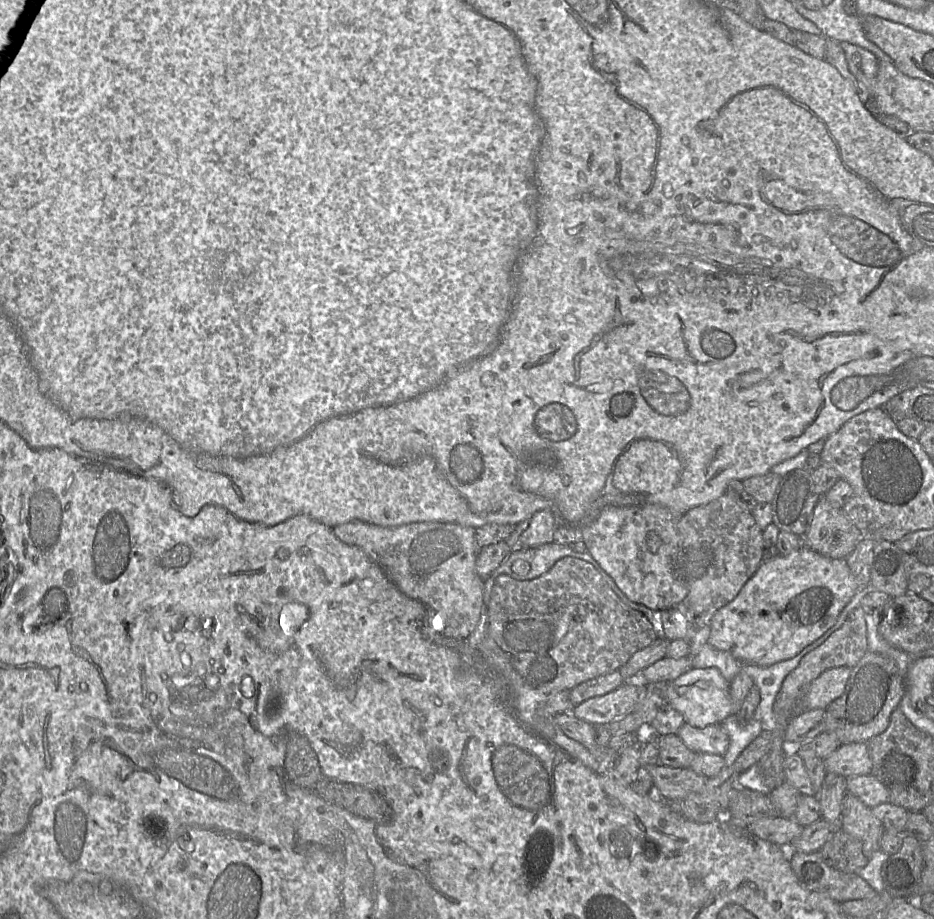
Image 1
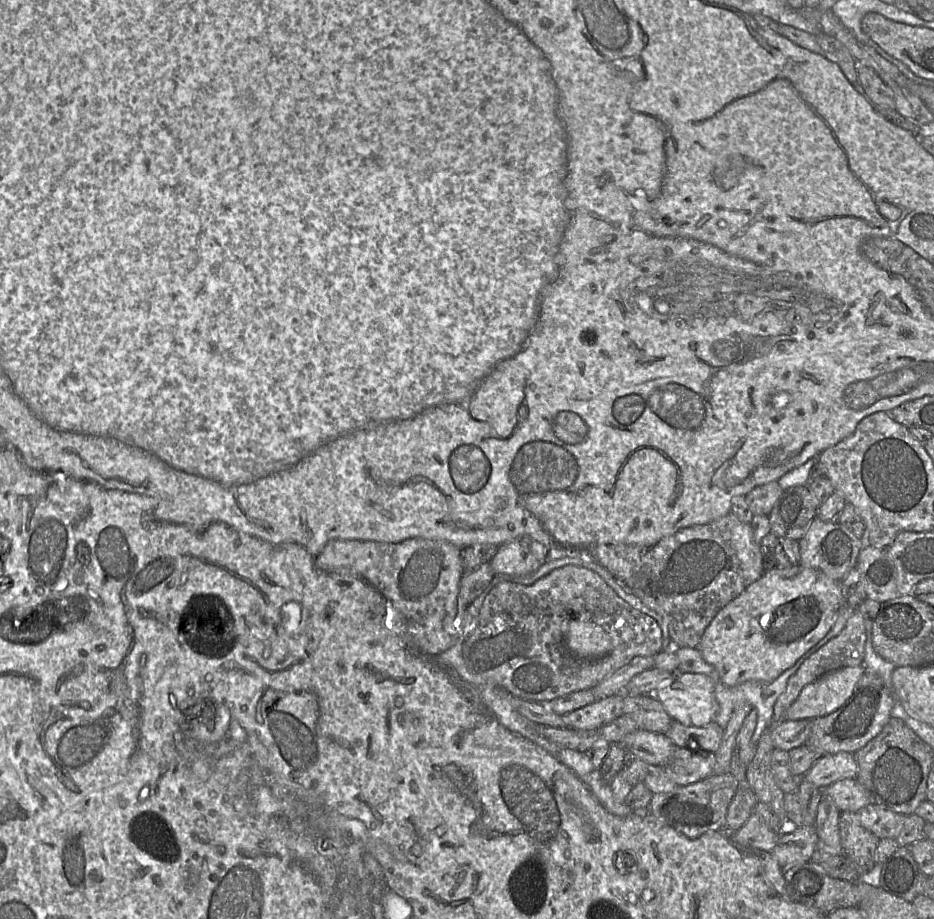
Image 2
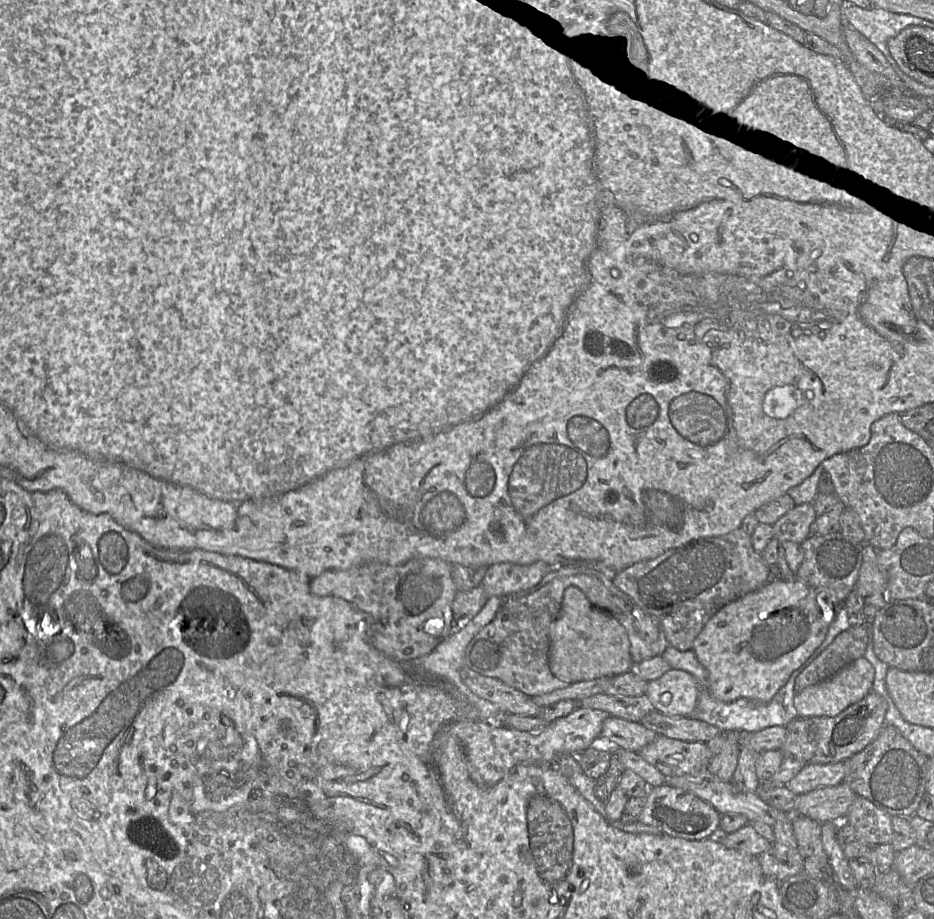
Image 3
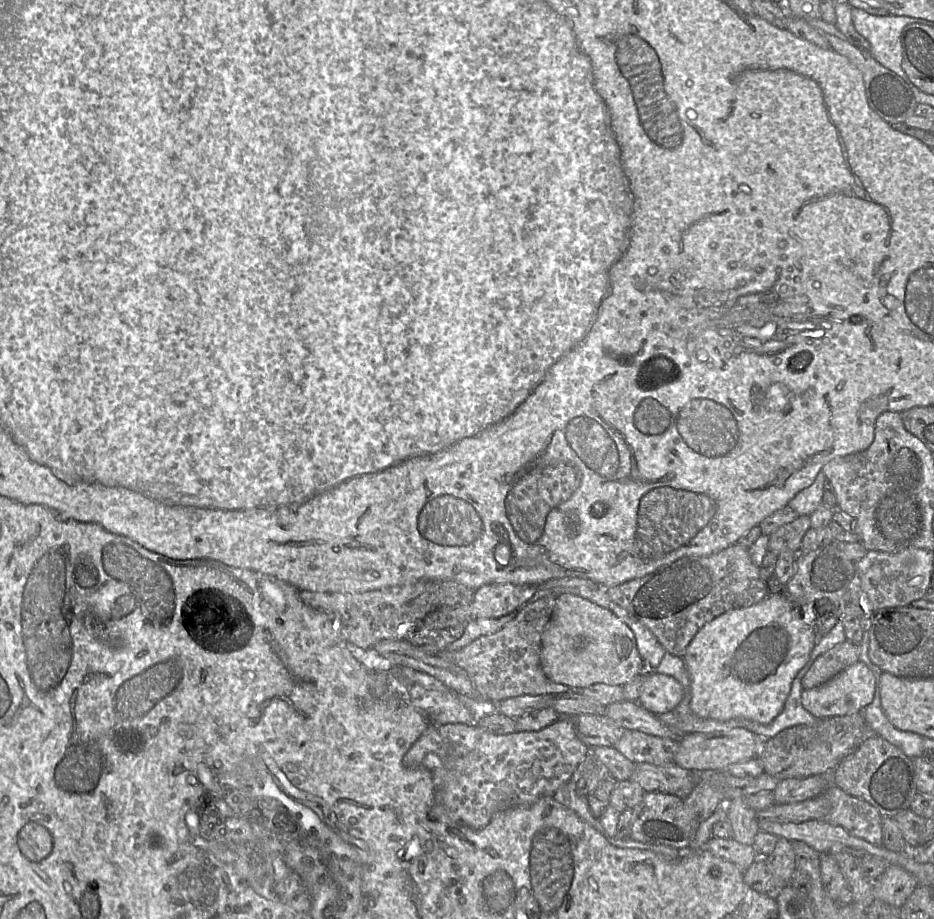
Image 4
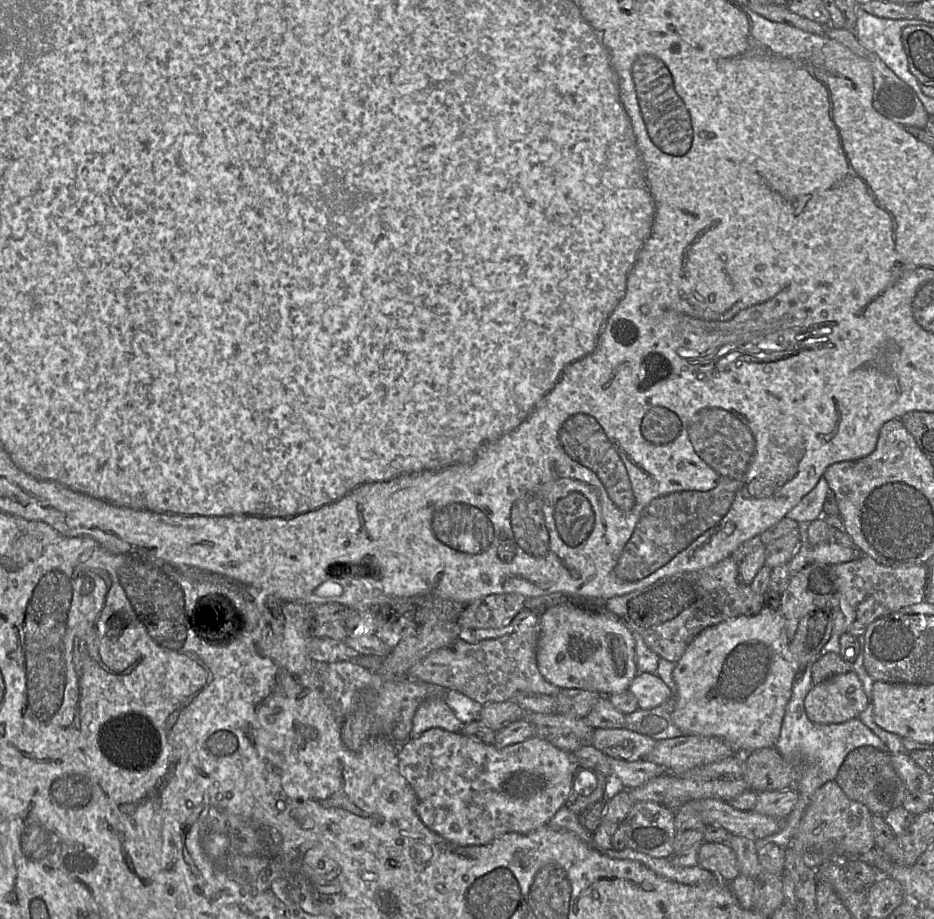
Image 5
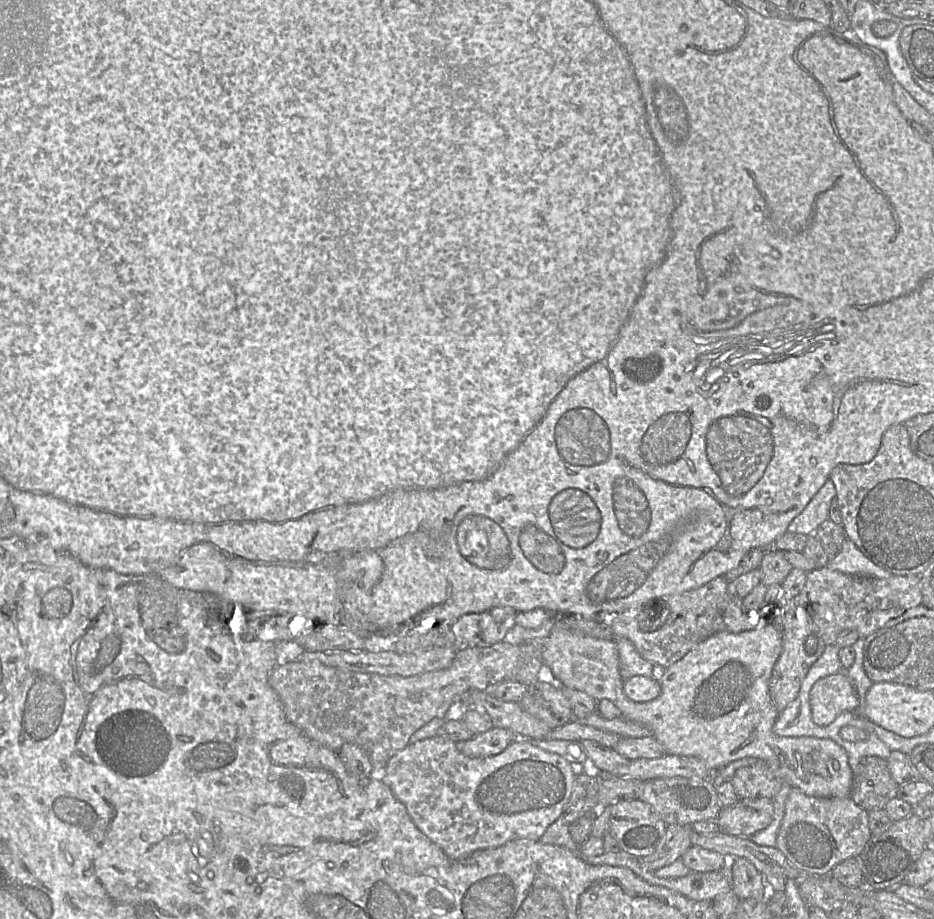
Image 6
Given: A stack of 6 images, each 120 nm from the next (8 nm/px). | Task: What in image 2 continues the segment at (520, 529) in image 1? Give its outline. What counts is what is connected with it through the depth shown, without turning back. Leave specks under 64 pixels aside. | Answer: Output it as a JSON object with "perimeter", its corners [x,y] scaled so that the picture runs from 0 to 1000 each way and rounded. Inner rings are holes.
{"perimeter":[[[558,583],[533,595],[533,600],[524,612],[531,626],[544,626],[547,628],[565,626],[573,622],[586,610],[589,593],[584,593],[566,583]]]}

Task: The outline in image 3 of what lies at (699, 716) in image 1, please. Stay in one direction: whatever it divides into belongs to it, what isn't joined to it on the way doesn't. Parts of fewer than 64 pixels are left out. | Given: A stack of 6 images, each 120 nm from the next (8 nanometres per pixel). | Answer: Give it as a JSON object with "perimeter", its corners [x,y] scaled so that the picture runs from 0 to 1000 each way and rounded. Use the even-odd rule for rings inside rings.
{"perimeter":[[[717,728],[697,741],[691,753],[700,773],[713,779],[741,780],[749,752],[746,740],[737,731]]]}

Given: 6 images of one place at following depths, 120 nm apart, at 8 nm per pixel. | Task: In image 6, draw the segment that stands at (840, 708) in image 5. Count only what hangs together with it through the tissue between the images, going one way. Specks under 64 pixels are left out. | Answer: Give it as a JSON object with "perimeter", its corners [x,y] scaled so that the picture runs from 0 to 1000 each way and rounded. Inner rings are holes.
{"perimeter":[[[898,732],[876,740],[867,752],[870,785],[877,790],[889,789],[901,775],[915,775],[921,762],[907,732]]]}

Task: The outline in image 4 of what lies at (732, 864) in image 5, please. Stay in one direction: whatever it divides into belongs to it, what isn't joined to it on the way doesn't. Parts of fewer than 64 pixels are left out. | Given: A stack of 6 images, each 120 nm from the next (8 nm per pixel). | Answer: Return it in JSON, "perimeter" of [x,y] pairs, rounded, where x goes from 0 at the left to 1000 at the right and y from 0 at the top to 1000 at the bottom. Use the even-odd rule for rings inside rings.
{"perimeter":[[[761,911],[755,923],[763,929],[784,938],[794,949],[814,934],[807,919],[797,919],[785,912]]]}

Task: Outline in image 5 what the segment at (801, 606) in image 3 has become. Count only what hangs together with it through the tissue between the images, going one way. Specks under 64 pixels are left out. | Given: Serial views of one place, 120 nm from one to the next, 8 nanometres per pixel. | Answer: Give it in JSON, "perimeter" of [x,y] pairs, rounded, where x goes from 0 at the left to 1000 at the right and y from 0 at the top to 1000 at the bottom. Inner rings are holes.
{"perimeter":[[[817,661],[807,670],[789,670],[767,680],[755,683],[740,697],[734,708],[724,721],[721,729],[721,740],[724,744],[723,769],[719,785],[731,797],[731,801],[770,802],[782,810],[790,819],[800,820],[816,814],[829,813],[834,804],[836,788],[843,766],[846,762],[850,742],[857,732],[857,725],[847,708],[844,694],[843,676],[835,664]]]}

